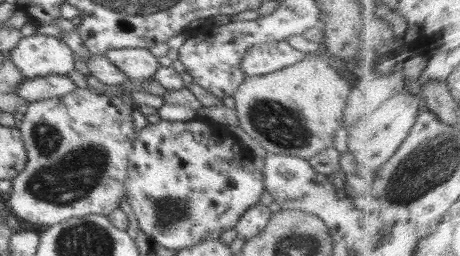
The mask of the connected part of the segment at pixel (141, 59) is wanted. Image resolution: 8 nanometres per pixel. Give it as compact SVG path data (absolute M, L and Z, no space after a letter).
M116 48L107 50L104 56L134 84L154 79L160 66L158 59L146 48Z

